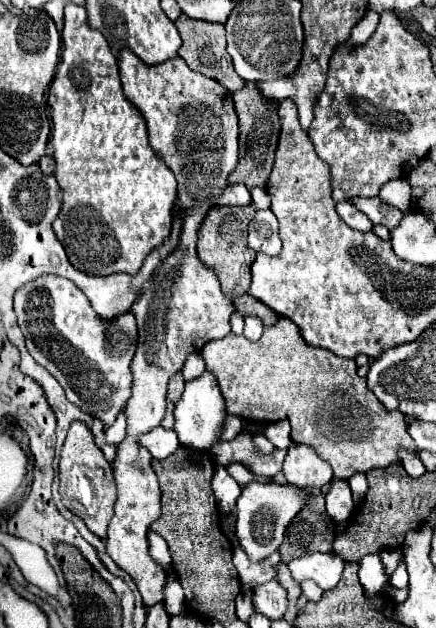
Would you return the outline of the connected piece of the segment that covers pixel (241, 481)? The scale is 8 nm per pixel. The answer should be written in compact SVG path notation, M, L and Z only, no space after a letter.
M231 463L231 465L227 465L227 471L229 471L229 475L231 475L239 485L244 486L252 480L262 478L256 478L256 476L247 476L249 475L249 471L241 465L241 463Z

